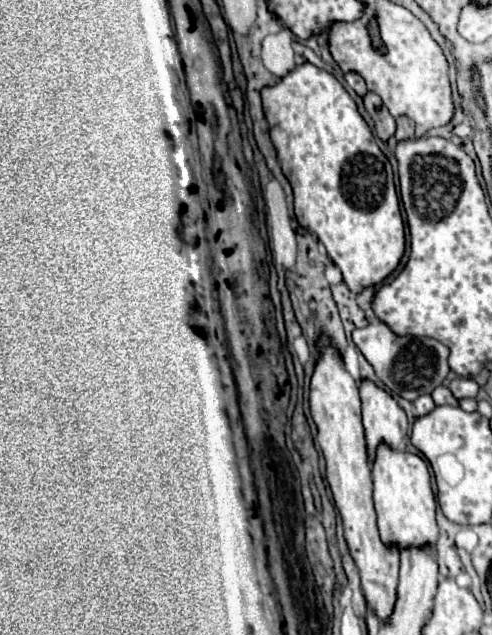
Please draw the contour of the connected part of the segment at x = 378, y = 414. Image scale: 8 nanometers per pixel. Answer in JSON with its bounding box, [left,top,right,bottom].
[360,380,408,464]

